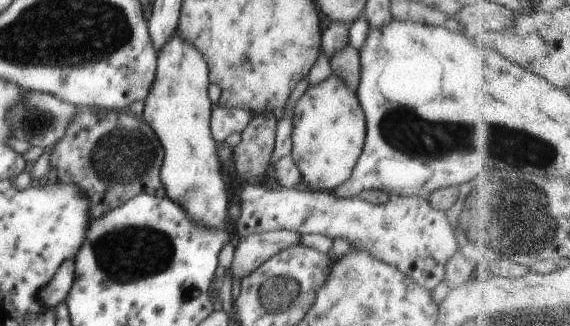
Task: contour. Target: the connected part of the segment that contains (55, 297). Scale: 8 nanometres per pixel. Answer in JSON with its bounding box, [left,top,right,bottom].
[38,259,74,307]

